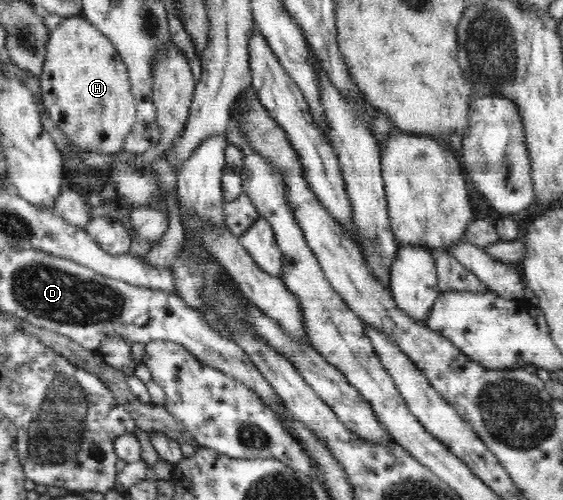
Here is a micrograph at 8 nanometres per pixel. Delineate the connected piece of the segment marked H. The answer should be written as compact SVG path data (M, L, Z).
M71 16L62 18L59 25L50 32L49 43L46 44L46 60L42 66L42 74L40 76L40 87L42 92L42 103L47 109L47 113L55 126L61 129L61 133L69 139L74 146L81 148L87 152L105 152L111 154L111 152L119 152L124 150L124 141L126 137L131 133L132 127L135 125L136 118L136 101L133 97L131 90L131 83L128 73L127 65L123 62L119 51L115 48L115 45L104 35L94 24L91 24L84 16Z

